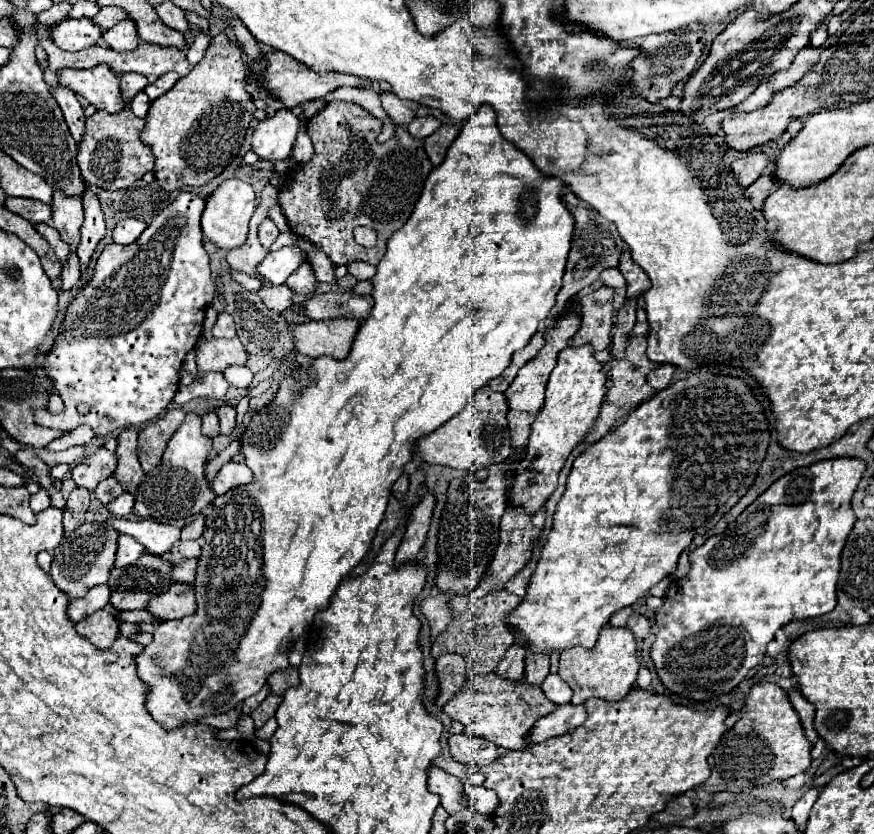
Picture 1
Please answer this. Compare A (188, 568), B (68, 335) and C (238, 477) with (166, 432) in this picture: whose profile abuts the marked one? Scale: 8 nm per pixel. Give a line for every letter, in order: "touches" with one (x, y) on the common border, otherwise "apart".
A: apart
B: touches (153, 419)
C: apart

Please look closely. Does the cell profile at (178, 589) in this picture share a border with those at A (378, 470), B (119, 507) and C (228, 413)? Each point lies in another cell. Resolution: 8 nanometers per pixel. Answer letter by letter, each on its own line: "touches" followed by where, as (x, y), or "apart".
A: touches (188, 614)
B: apart
C: apart

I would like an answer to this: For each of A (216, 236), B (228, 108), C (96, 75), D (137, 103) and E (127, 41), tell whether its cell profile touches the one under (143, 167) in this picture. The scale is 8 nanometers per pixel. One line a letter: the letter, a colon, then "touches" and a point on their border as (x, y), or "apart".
A: apart
B: touches (147, 145)
C: touches (110, 112)
D: touches (133, 112)
E: apart

